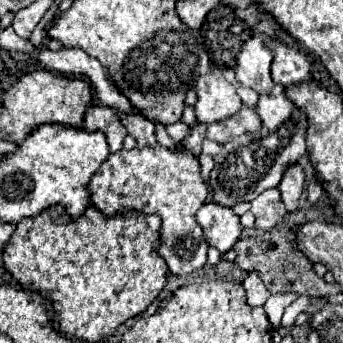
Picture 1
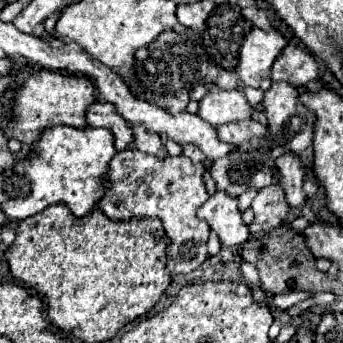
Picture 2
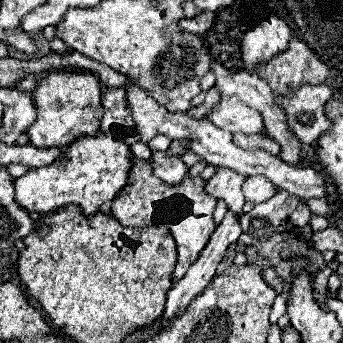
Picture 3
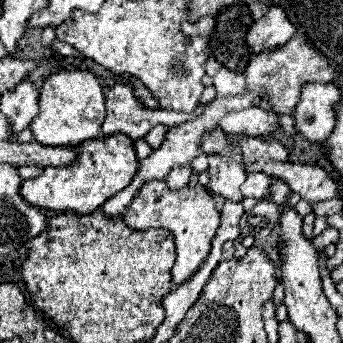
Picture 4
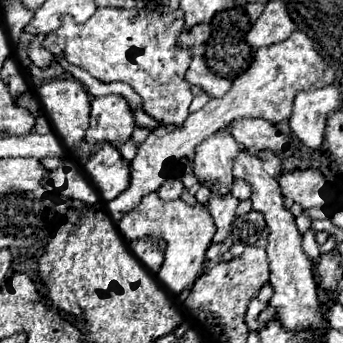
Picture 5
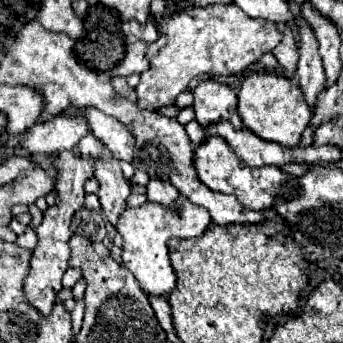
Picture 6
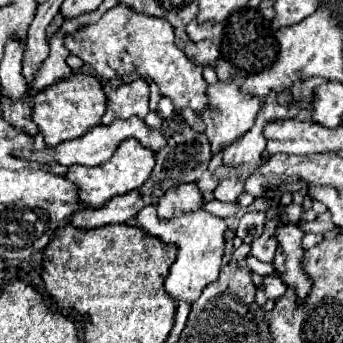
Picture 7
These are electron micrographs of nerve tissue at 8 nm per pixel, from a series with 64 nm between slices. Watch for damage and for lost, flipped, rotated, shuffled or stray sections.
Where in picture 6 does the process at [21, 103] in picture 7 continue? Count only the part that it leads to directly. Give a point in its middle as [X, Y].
[330, 103]

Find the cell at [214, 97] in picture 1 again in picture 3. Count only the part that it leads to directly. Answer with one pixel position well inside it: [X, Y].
[231, 114]

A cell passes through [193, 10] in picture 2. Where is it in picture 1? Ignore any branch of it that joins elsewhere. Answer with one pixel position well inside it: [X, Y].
[193, 13]

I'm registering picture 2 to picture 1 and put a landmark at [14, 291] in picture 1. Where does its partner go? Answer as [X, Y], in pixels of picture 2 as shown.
[14, 291]

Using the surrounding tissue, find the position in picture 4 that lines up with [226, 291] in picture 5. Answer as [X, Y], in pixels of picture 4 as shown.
[241, 281]

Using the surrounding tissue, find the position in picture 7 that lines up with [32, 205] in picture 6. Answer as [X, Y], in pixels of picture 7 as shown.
[310, 205]

